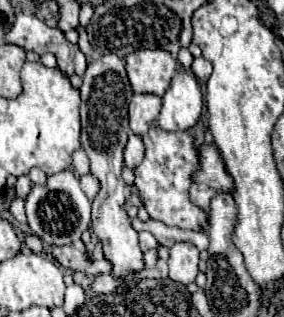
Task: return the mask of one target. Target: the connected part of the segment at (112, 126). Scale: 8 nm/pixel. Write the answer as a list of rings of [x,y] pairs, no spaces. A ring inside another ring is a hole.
[[[104,54],[88,64],[80,86],[80,120],[82,120],[82,150],[90,158],[90,174],[100,180],[100,190],[92,200],[92,232],[104,246],[104,256],[114,264],[114,276],[122,276],[128,270],[142,270],[142,250],[138,246],[138,232],[132,228],[124,204],[130,200],[130,188],[122,180],[124,146],[128,142],[128,98],[132,88],[126,76],[124,60],[116,54]]]

